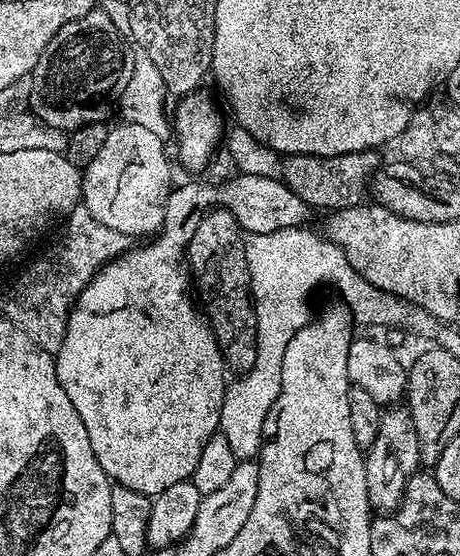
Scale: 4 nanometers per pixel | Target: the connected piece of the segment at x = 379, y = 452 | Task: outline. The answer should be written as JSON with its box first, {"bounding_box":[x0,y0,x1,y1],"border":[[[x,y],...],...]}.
{"bounding_box":[363,404,420,516],"border":[[[395,404],[379,415],[379,427],[373,444],[366,447],[363,467],[365,468],[365,492],[372,511],[386,516],[398,508],[409,480],[420,469],[417,428],[413,428],[411,411]]]}

